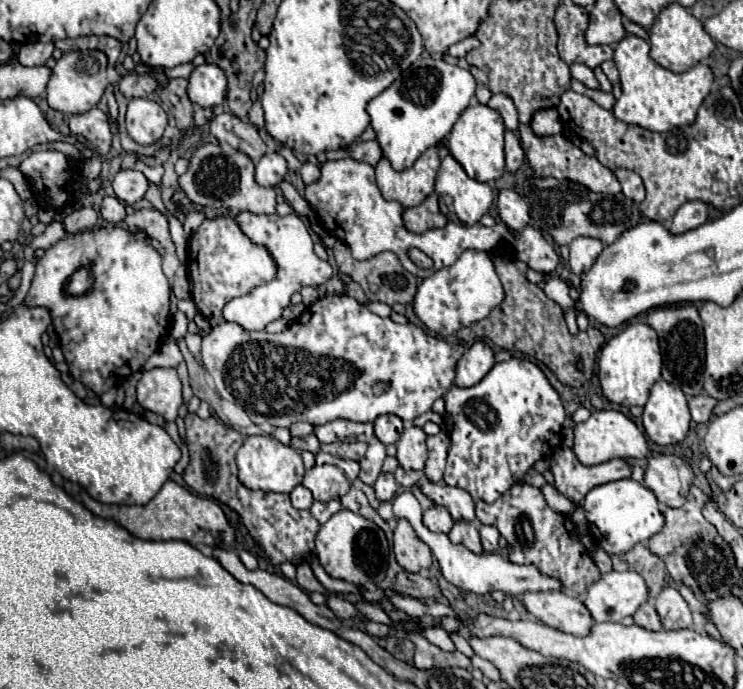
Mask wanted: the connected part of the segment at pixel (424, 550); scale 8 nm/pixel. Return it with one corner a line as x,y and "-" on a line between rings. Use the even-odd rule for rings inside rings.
399,520
393,536
393,550
397,562
407,570
407,572
419,572
423,568
429,568
433,562
431,550
427,544
423,544
411,524
407,520

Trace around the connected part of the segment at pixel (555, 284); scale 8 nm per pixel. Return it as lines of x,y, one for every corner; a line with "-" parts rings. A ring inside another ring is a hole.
551,274
547,276
545,280
545,294
553,300
553,302
559,302
559,306
563,308
565,312
565,320
567,320
567,326
573,334
579,332
577,324
575,324
575,310
573,310
573,300
569,298
569,286
557,276
557,274

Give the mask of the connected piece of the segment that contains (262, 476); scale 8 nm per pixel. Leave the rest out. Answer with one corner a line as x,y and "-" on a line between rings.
247,436
237,452
237,466
239,480
247,488
263,492
291,492
297,484
301,484
305,474
301,454
295,448
281,444
271,436

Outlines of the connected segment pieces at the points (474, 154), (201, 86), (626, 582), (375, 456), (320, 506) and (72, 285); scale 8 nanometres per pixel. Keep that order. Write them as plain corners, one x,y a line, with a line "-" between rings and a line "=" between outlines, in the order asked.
469,106
459,120
455,122
449,134
449,150
451,156
463,166
463,170
479,182
493,182
499,180
505,172
505,154
503,154
503,118
499,112
491,110
489,106
=
215,64
197,66
189,76
187,94
195,104
203,108
219,106
225,100
225,90
227,90
227,78
223,70
=
613,570
587,590
585,606
595,622
621,622
625,616
633,616
647,600
647,584
637,572
=
375,440
369,444
367,448
367,454
363,456
363,460
359,462
361,464
361,472
359,472
359,478
365,482
365,484
373,484
377,480
377,476
381,474
381,466
383,466
383,460
385,460
385,446
=
331,500
331,502
313,502
311,506
311,514
315,516
315,520
319,524
325,524
335,512
339,512
343,506
339,500
=
87,268
83,270
77,270
69,280
67,280
67,292
69,294
85,294
93,284
93,278
91,278
91,272

